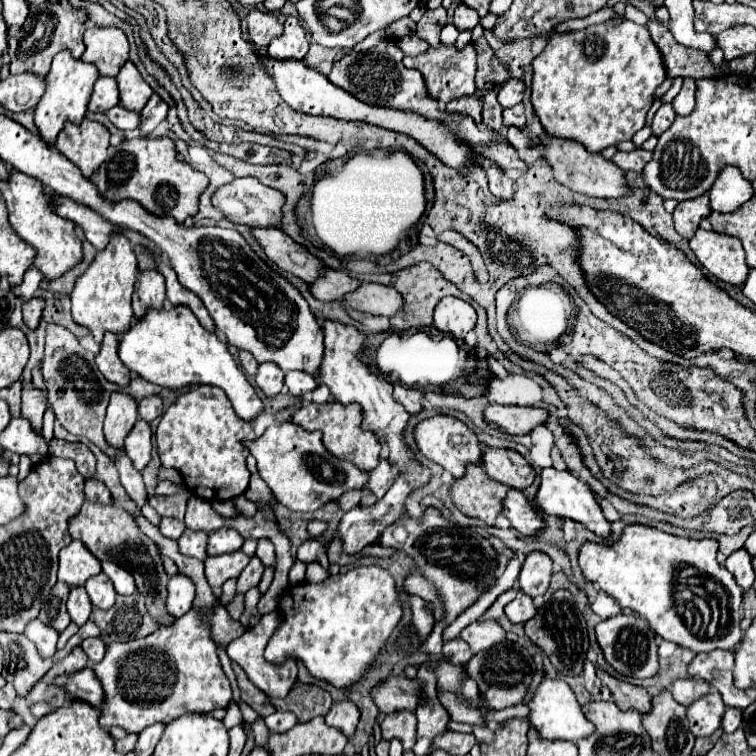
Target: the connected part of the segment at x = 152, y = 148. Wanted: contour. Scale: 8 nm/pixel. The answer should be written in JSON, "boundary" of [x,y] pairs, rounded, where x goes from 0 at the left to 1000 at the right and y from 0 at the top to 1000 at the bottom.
{"boundary":[[[221,180],[216,183],[173,183],[163,185],[157,193],[144,196],[144,209],[131,220],[128,230],[120,233],[128,243],[131,254],[157,267],[163,262],[176,262],[189,275],[208,286],[229,286],[237,296],[247,286],[258,286],[263,278],[263,262],[276,243],[276,235],[258,222],[253,222],[245,212],[237,209],[231,188]]]}

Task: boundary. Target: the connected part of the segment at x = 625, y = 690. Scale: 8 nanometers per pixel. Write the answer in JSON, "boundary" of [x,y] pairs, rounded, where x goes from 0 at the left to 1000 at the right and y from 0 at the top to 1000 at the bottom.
{"boundary":[[[798,889],[798,902],[806,907],[808,918],[811,918],[811,926],[824,937],[824,939],[832,939],[832,937],[840,937],[845,939],[848,944],[858,942],[861,937],[861,926],[858,926],[858,918],[851,907],[840,907],[840,905],[829,905],[824,899],[816,899],[811,897],[808,892]]]}

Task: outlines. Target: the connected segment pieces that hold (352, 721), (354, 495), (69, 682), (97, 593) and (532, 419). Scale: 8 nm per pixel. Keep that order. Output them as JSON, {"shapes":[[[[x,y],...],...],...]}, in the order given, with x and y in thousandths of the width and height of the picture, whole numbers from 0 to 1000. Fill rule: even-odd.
{"shapes":[[[[454,926],[454,929],[440,929],[435,944],[430,947],[430,955],[435,960],[451,963],[459,971],[462,981],[464,981],[467,968],[470,968],[470,960],[475,955],[475,947],[478,947],[478,942],[475,942],[472,931],[467,931],[464,926]]],[[[485,646],[464,648],[464,651],[456,651],[451,659],[446,659],[446,661],[443,661],[443,667],[448,669],[448,675],[462,677],[462,675],[467,675],[467,672],[475,672],[475,669],[478,669],[480,656],[488,656],[488,653],[491,653],[491,648],[485,648]]],[[[118,881],[110,884],[107,889],[99,889],[99,892],[89,894],[89,899],[83,899],[83,910],[89,910],[91,923],[115,926],[126,937],[136,937],[139,934],[136,907],[134,907],[131,897],[126,894],[126,889]]],[[[128,759],[128,762],[120,762],[115,770],[112,770],[112,780],[123,796],[126,804],[147,804],[152,799],[152,778],[147,772],[147,767],[142,765],[142,759]]],[[[644,537],[642,556],[671,574],[700,574],[710,563],[718,563],[726,545],[718,540],[689,540],[689,537]]]]}

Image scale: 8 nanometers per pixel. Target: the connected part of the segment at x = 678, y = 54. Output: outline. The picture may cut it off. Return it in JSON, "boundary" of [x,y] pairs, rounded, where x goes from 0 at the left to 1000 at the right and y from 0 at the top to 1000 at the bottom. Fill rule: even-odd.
{"boundary":[[[858,26],[856,40],[861,42],[861,50],[872,61],[872,66],[877,69],[877,79],[882,85],[882,98],[888,103],[896,103],[896,101],[903,101],[903,103],[909,103],[909,101],[914,101],[914,103],[940,103],[940,101],[954,101],[956,98],[954,90],[946,90],[940,85],[935,69],[901,61],[890,50],[885,34],[880,34],[869,26]]]}

